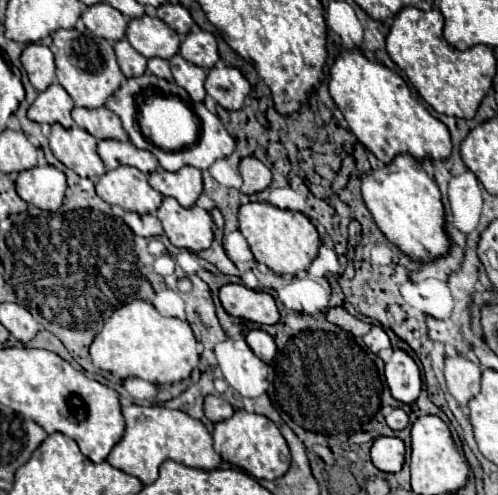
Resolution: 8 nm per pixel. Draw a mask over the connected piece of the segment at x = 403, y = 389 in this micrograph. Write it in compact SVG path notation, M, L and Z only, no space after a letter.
M395 349L385 365L385 379L391 395L401 403L413 403L421 393L421 371L413 357L403 349Z

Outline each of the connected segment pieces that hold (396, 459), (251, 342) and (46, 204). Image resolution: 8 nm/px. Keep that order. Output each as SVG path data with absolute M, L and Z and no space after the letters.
M379 437L371 447L371 461L377 469L397 473L405 461L405 443L399 437Z
M253 329L247 333L247 345L255 351L255 355L259 355L259 359L263 359L265 363L269 363L277 351L273 337L263 331L263 329Z
M53 165L21 171L17 179L19 197L45 211L57 211L61 207L65 189L65 173Z

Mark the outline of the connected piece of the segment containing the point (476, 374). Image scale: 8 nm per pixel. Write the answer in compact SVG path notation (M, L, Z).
M463 357L445 359L445 379L449 393L457 399L459 405L467 405L479 393L481 367Z

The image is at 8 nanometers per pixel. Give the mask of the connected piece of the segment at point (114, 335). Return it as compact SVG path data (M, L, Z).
M139 299L139 301L131 301L123 307L119 307L105 321L101 333L91 343L91 359L93 359L95 367L113 373L117 379L139 377L139 379L151 381L155 385L169 385L175 381L189 379L191 371L199 365L199 343L197 343L187 321L181 321L175 317L163 317L149 301Z

